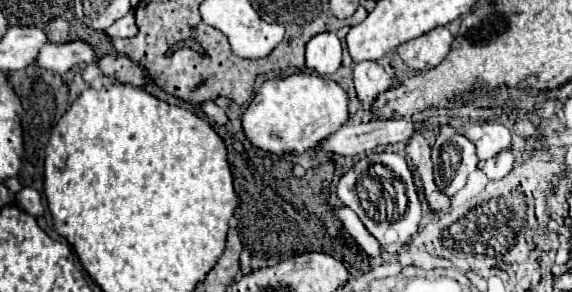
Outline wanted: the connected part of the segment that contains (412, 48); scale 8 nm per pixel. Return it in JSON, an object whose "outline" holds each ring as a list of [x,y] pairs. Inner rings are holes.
{"outline":[[[435,27],[419,35],[417,39],[411,39],[399,45],[397,53],[409,67],[427,71],[429,67],[433,67],[433,59],[445,59],[445,55],[449,53],[451,41],[453,41],[453,35],[449,33],[447,27]]]}

